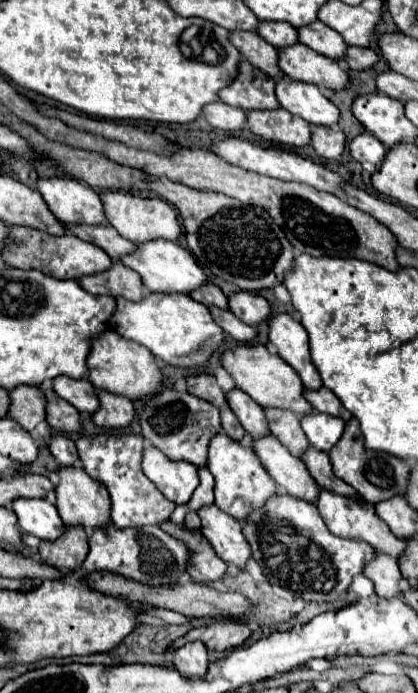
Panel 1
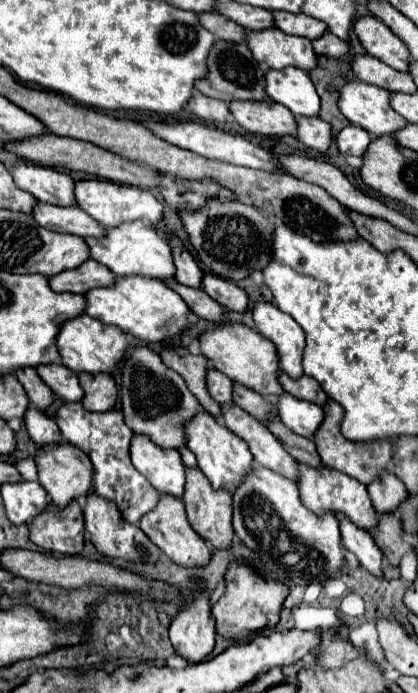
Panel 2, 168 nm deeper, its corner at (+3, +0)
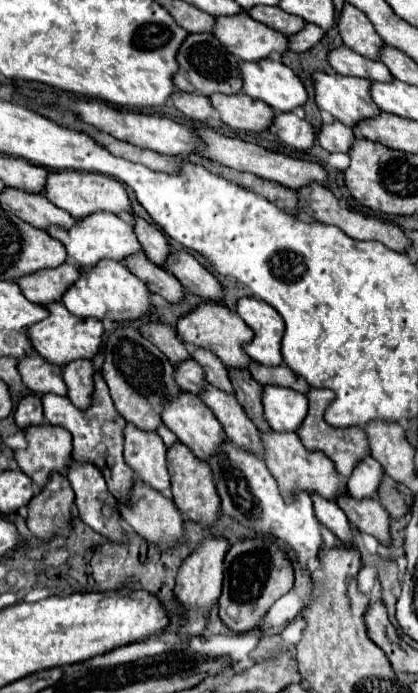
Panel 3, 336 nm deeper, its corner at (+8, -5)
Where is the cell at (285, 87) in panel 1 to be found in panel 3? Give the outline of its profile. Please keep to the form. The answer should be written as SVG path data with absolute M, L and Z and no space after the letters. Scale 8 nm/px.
M270 58L258 62L240 62L242 90L272 106L274 112L290 112L308 100L308 94L298 76Z

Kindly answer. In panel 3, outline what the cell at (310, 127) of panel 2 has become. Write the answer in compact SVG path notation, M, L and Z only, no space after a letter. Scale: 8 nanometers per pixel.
M282 112L282 114L274 116L272 128L276 130L276 134L280 136L280 140L284 144L288 144L296 150L308 150L316 138L312 124L300 116L296 116L294 112Z

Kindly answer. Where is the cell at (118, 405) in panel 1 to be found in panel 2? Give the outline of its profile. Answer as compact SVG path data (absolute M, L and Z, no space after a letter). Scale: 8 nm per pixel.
M79 375L81 387L85 391L85 397L81 405L87 411L93 413L103 413L111 411L117 403L117 387L113 377L107 375Z

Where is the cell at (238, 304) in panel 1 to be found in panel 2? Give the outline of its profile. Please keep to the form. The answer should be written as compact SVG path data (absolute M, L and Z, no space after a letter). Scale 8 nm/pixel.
M207 273L205 279L203 279L203 291L211 299L215 299L219 305L227 307L229 311L237 311L237 313L245 313L247 311L249 297L233 281L225 281L225 279L219 279L219 277Z

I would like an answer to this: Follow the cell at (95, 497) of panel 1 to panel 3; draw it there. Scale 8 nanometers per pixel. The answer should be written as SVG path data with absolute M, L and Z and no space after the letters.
M30 426L24 432L28 446L14 452L18 468L38 486L44 486L52 472L64 472L72 458L72 436L60 426Z

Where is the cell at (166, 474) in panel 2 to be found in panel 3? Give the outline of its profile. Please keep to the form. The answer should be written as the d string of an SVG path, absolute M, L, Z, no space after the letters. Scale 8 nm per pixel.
M130 422L124 428L124 436L126 464L154 490L166 490L170 486L170 474L166 468L166 446L162 438L156 432L140 430Z

